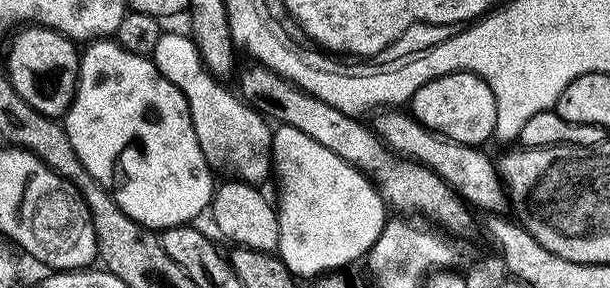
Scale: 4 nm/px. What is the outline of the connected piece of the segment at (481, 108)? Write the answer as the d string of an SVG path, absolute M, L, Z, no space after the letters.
M443 73L441 76L423 83L415 91L411 102L413 117L439 135L455 139L455 143L484 146L488 137L492 138L497 131L497 104L491 87L482 77L473 73Z

